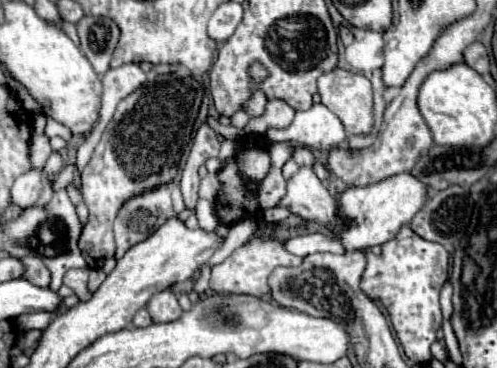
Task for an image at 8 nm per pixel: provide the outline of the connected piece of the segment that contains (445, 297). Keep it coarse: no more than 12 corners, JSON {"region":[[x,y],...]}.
{"region":[[444,284],[440,292],[443,318],[450,320],[454,311],[451,298],[452,285]]}

